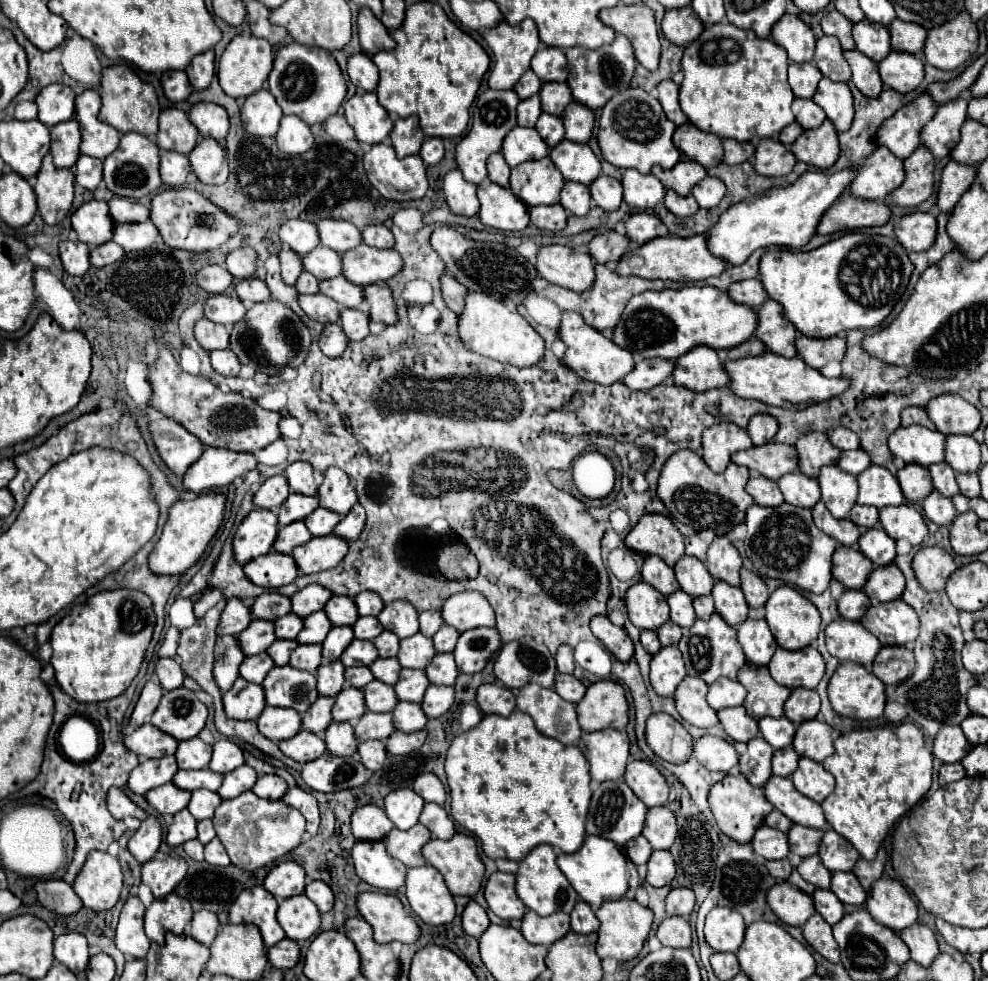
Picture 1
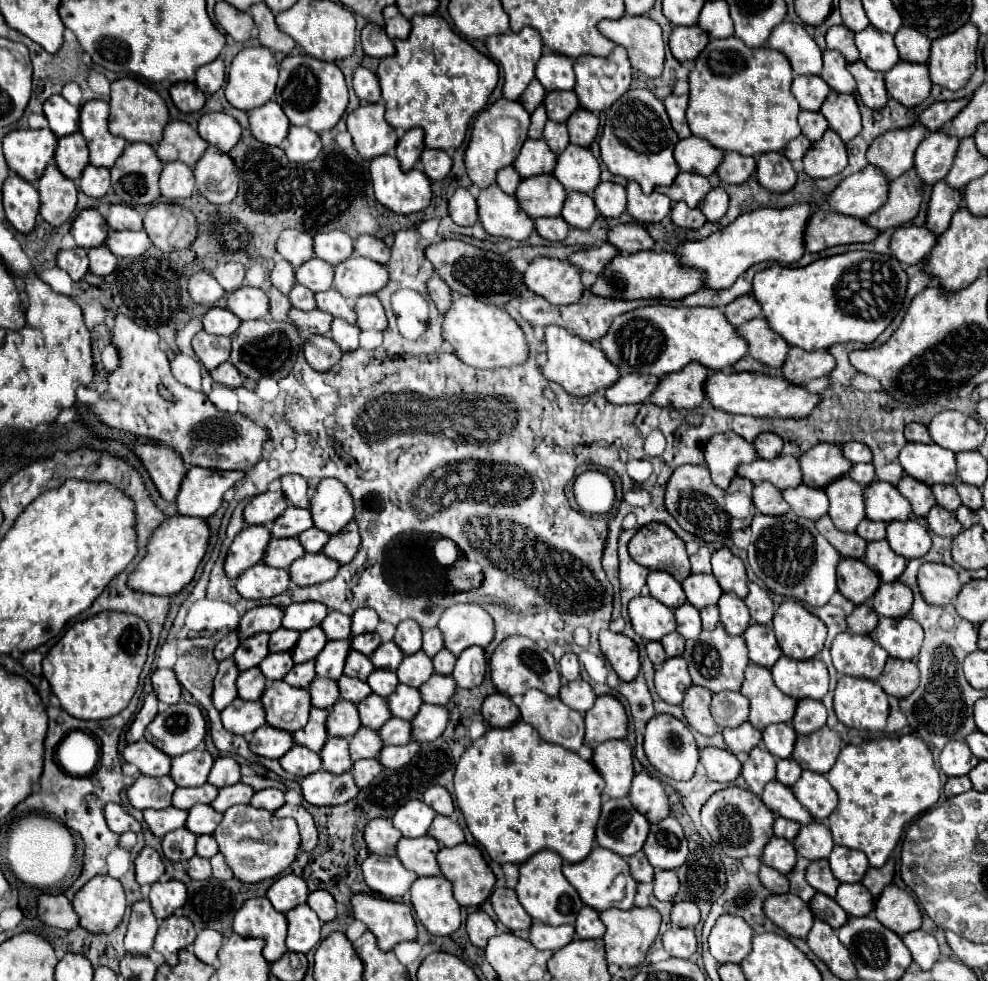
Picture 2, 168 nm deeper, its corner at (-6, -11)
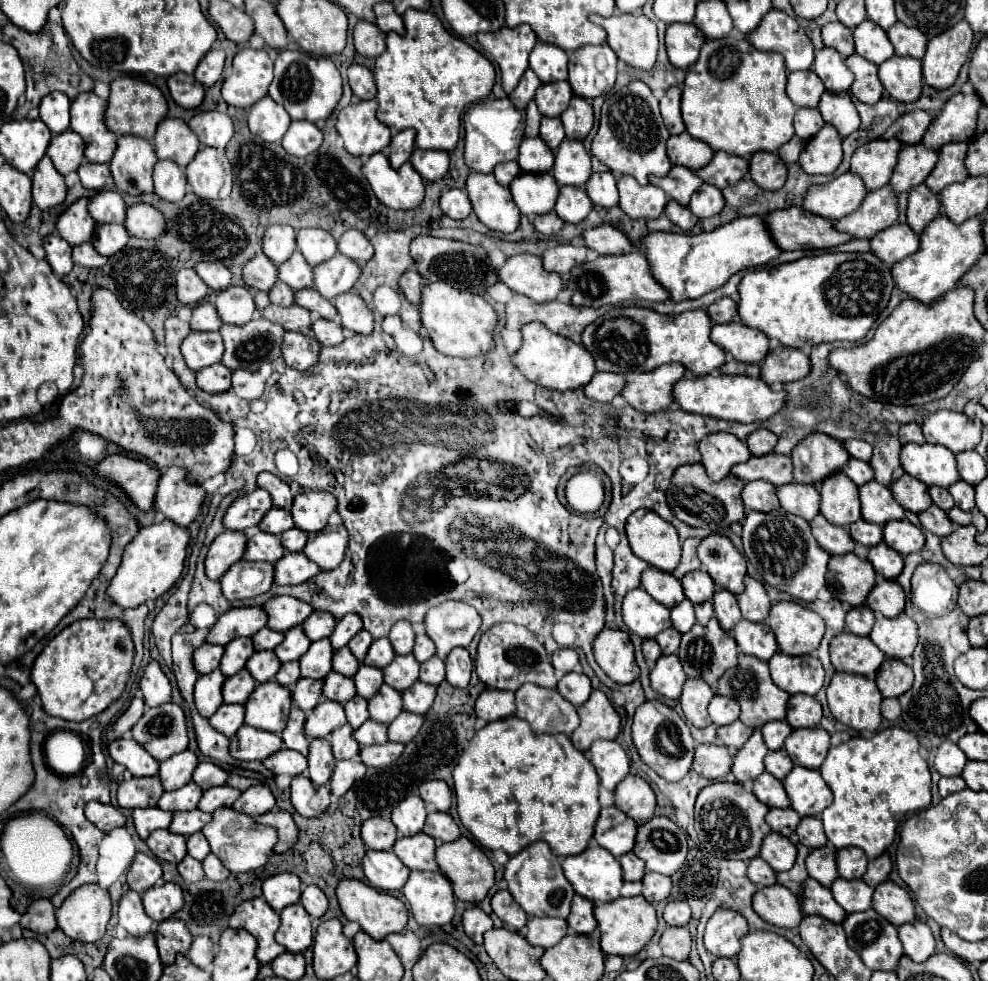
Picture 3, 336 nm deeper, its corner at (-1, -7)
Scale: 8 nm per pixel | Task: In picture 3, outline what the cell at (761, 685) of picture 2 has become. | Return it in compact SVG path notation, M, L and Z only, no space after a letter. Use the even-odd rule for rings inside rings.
M739 654L739 664L735 668L729 668L719 678L717 692L721 696L727 696L727 698L735 700L741 706L741 722L747 724L749 728L761 728L763 724L767 724L771 720L785 720L789 696L781 688L775 688L773 680L769 676L767 662L763 662L763 660L755 658L755 656ZM775 716L781 716L781 718L775 718Z

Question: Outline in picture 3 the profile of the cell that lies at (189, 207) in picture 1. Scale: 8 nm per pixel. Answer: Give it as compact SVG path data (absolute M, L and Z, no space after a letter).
M141 202L141 204L127 208L127 216L125 216L123 226L131 236L151 240L151 238L157 238L159 234L163 234L165 218L157 208Z

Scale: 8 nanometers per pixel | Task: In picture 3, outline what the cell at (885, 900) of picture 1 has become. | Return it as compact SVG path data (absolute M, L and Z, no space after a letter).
M885 880L875 888L873 908L893 926L901 926L915 920L915 908L909 892L893 880Z

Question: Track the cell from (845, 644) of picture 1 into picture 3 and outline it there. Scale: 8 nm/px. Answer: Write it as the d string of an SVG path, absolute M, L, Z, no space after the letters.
M841 632L831 640L829 646L831 652L831 662L839 672L851 672L851 674L861 674L867 678L875 678L877 668L883 662L883 652L871 644L869 638L857 636L851 632Z

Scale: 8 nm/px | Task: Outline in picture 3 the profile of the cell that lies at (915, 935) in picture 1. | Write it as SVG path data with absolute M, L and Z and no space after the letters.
M909 922L899 928L899 940L903 942L903 952L913 962L925 962L929 956L935 954L935 938L931 928L921 922Z

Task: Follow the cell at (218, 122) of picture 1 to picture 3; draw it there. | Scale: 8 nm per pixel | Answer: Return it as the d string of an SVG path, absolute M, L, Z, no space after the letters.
M197 112L189 120L189 128L197 134L201 148L215 148L225 154L227 142L233 136L233 122L221 112Z

